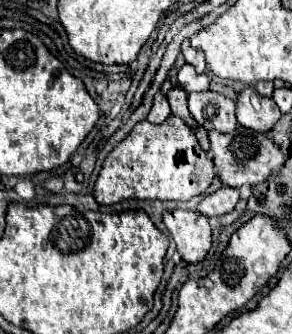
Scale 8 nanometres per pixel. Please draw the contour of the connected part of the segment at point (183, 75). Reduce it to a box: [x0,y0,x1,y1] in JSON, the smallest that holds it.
[178,64,210,94]

